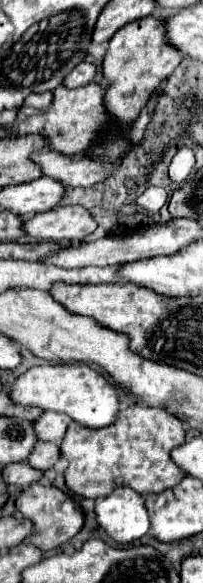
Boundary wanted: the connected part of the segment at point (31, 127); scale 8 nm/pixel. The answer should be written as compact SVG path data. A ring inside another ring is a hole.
M90 83L78 89L66 89L66 87L56 87L52 103L44 111L36 111L30 115L24 123L20 123L20 133L36 133L42 135L48 143L48 149L62 153L62 155L74 155L78 151L84 151L90 145L90 139L106 127L106 123L112 123L110 115L106 115L106 109L102 107L102 85Z

